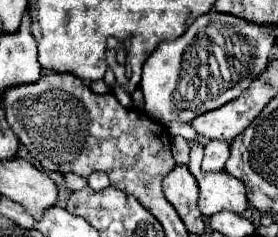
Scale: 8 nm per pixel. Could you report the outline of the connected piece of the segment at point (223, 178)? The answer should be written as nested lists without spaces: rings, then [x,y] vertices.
[[[195,141],[191,145],[191,161],[187,167],[199,183],[201,213],[205,217],[211,217],[219,211],[243,213],[247,209],[245,185],[237,177],[231,177],[227,171],[215,171],[215,173],[201,171],[201,159],[203,159],[203,145]]]

